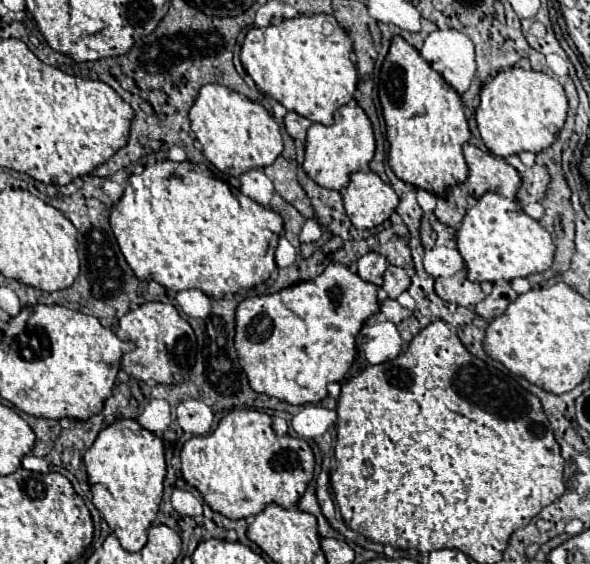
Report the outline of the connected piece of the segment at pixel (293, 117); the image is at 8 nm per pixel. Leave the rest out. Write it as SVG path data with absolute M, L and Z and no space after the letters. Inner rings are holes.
M286 113L286 117L284 117L284 125L286 125L286 131L288 131L288 135L292 137L292 139L296 139L296 141L304 141L306 139L306 131L308 131L308 127L312 125L312 121L310 119L306 119L306 117L302 117L302 115L298 115L298 113Z

